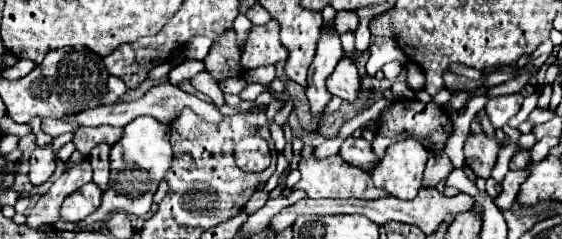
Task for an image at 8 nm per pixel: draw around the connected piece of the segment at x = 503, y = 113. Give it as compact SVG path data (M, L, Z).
M515 93L515 95L503 95L503 97L495 97L485 105L485 111L493 123L495 129L503 127L519 109L523 103L523 95Z

